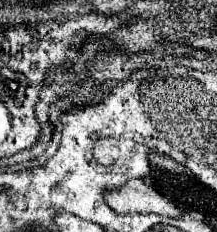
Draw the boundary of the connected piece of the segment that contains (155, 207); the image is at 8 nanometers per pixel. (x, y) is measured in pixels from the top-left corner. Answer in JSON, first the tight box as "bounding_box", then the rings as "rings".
{"bounding_box":[104,178,180,216],"rings":[[[140,178],[128,180],[122,188],[106,190],[104,198],[106,198],[106,204],[112,206],[118,214],[128,214],[128,212],[154,212],[162,216],[180,214],[174,202],[170,202],[154,188],[146,186]]]}

